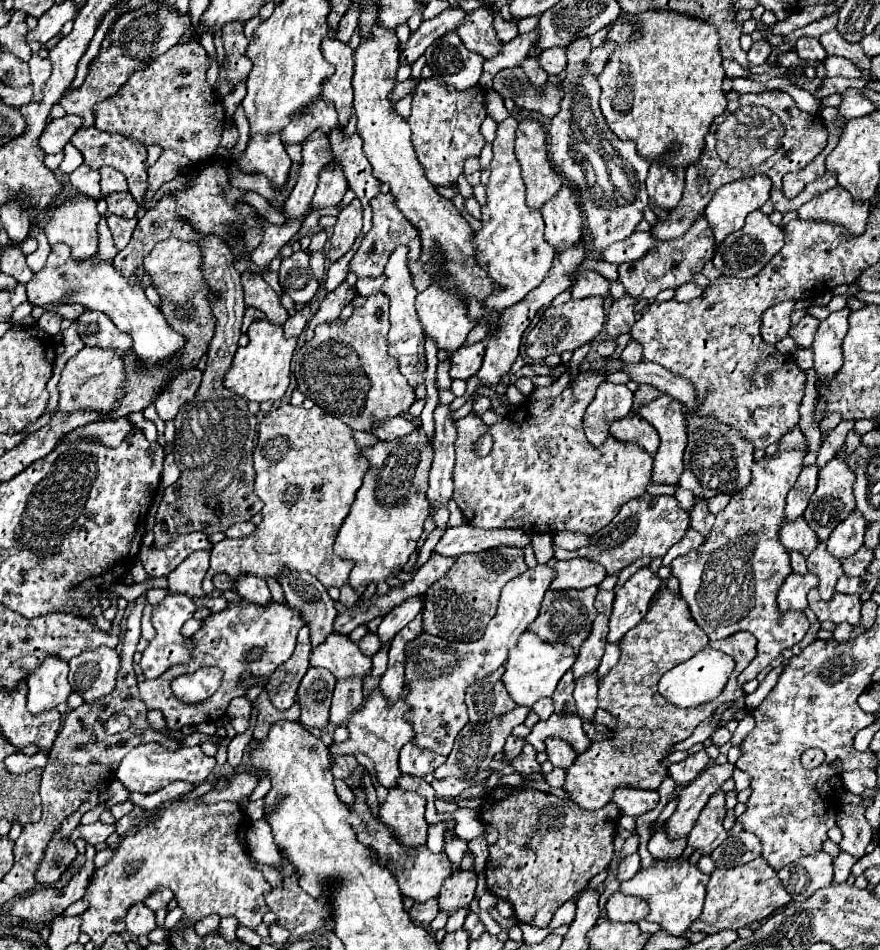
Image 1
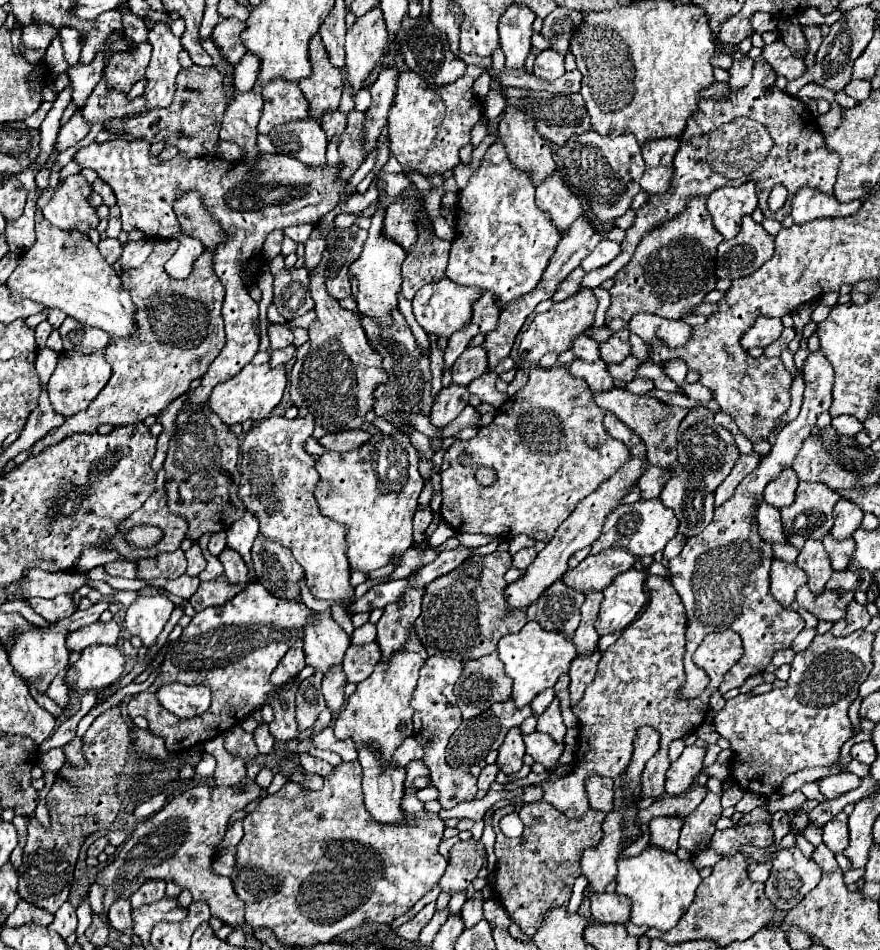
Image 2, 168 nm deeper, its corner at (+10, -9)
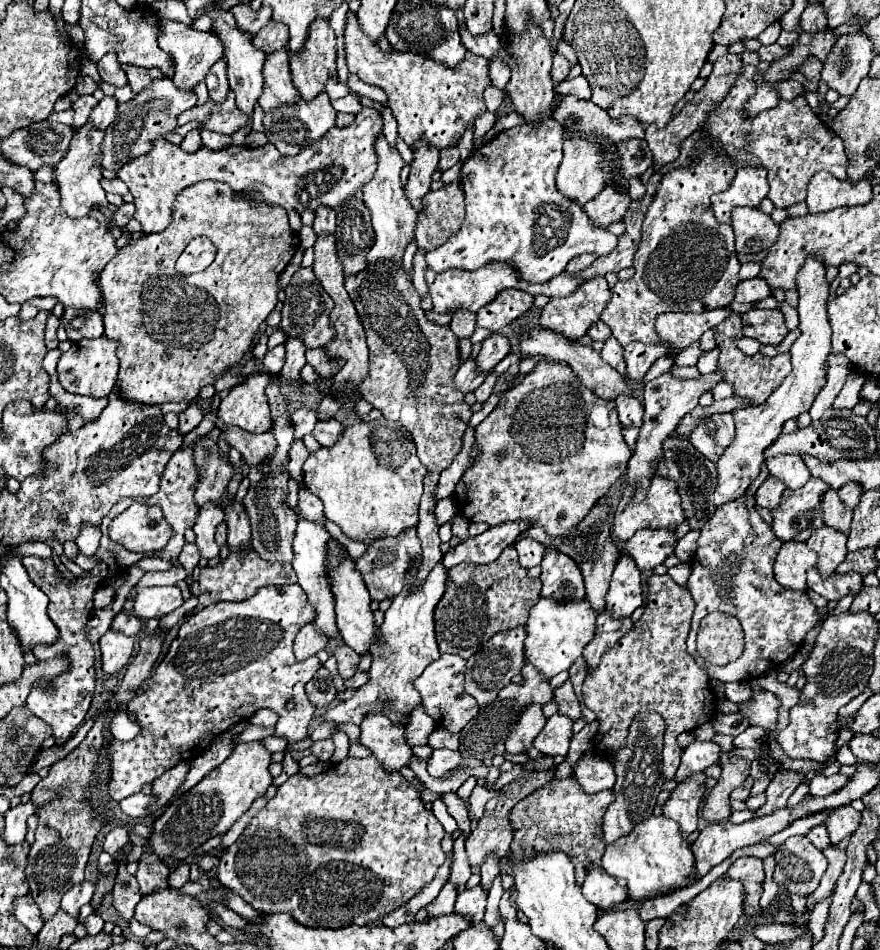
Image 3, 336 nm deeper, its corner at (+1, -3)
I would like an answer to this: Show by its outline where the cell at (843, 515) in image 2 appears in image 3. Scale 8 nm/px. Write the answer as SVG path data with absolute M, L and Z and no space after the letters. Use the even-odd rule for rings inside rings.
M844 484L842 490L838 490L838 496L846 506L856 506L860 500L860 494L862 494L862 488L858 488L858 484Z

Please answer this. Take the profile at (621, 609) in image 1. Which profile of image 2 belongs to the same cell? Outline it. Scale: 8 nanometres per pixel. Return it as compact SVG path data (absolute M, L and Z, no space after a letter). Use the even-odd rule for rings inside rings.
M631 568L625 574L619 574L603 590L605 598L601 602L599 620L595 624L601 636L621 632L637 618L647 600L645 578L647 574L643 570Z

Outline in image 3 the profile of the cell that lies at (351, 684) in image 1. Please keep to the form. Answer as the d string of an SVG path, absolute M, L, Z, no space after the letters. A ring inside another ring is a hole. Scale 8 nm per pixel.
M338 644L336 650L334 650L334 656L338 660L338 672L344 680L352 678L356 668L358 668L358 662L360 662L360 656L352 650L352 648L346 648L346 644Z

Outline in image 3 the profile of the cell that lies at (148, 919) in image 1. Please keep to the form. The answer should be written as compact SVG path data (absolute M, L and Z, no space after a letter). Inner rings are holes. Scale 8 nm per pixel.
M124 862L118 866L118 876L116 876L116 884L114 884L112 896L114 896L114 906L120 912L120 916L124 920L130 920L134 916L134 908L140 902L142 894L138 890L136 878L132 874L128 874Z

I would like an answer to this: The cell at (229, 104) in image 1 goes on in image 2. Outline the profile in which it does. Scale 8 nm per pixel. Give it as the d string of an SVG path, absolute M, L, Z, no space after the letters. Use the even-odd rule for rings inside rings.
M245 54L233 72L235 90L237 92L249 92L257 80L257 70L259 70L259 58L253 54Z

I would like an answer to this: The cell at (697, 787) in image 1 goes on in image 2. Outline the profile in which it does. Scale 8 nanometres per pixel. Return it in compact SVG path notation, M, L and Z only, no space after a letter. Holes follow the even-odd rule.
M695 784L683 796L661 796L649 808L638 813L638 825L641 827L657 816L681 816L681 818L687 818L695 810L695 806L701 804L705 794L707 794L707 788L701 786L701 784Z

